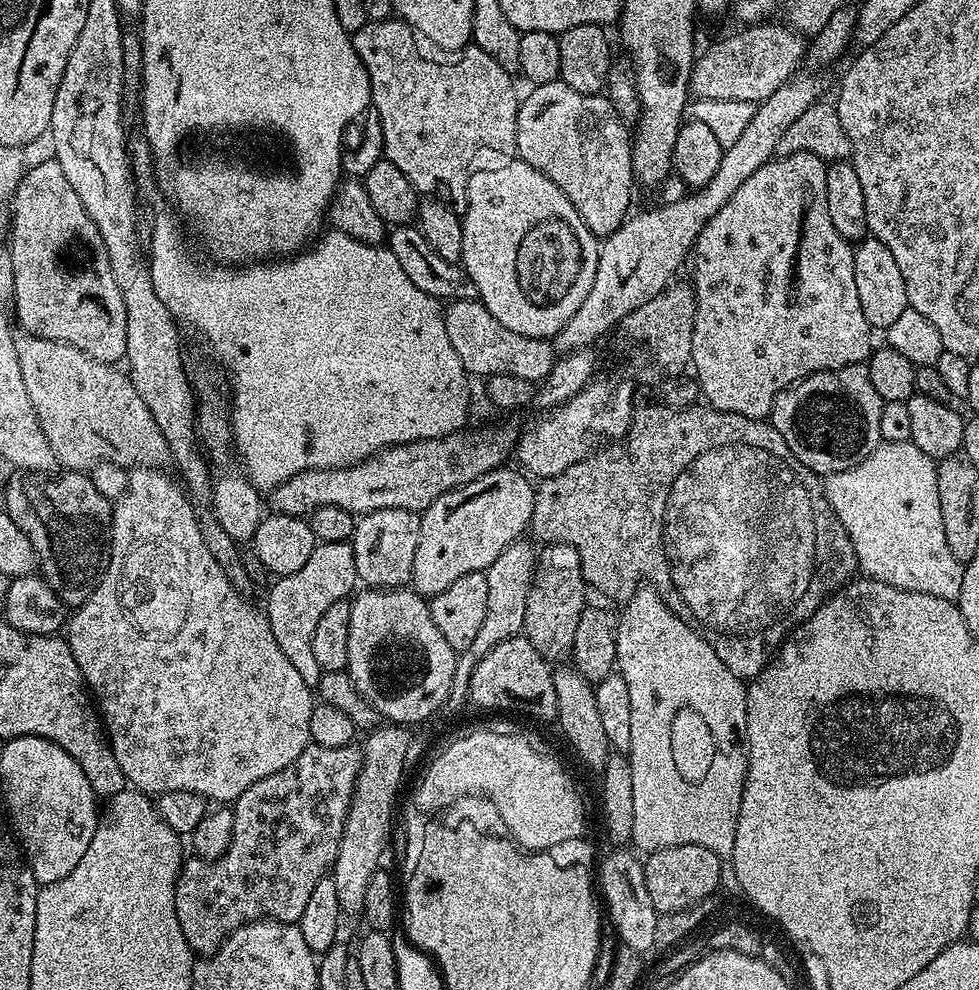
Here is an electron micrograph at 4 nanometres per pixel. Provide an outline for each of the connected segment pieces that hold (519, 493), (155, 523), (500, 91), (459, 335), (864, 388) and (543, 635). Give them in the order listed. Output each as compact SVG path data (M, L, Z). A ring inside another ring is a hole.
M508 467L495 468L460 488L443 492L424 509L420 516L418 551L414 554L411 583L418 595L431 598L442 594L446 586L458 582L458 578L466 574L487 572L502 550L529 531L536 488L523 471Z
M143 466L128 472L128 489L112 506L112 535L104 575L94 594L90 594L90 598L86 598L86 602L82 602L71 613L66 624L66 639L74 654L74 662L78 662L78 670L84 676L87 691L98 709L108 743L114 750L114 758L118 758L118 766L122 766L125 781L131 787L145 794L182 790L198 794L209 801L235 802L246 790L250 790L250 786L254 786L254 782L262 782L262 778L278 774L278 770L290 766L294 758L298 758L298 754L308 748L314 692L310 685L302 682L302 674L294 670L286 654L282 654L282 646L278 646L274 630L270 630L267 615L261 609L259 612L251 604L251 599L240 596L238 590L234 590L230 578L222 574L218 562L214 562L210 550L206 550L206 542L202 542L196 521L197 511L192 510L185 491L176 482L175 485L168 474L158 468Z
M393 18L391 20L374 20L366 26L362 26L362 30L358 30L352 36L352 45L362 62L362 66L366 66L366 74L370 78L371 107L374 109L374 114L380 120L380 125L382 126L383 159L394 162L394 166L398 166L398 170L402 170L402 174L406 174L406 178L410 178L410 182L416 187L417 192L421 194L443 194L453 205L460 206L468 199L469 178L482 170L502 170L502 166L506 166L511 160L517 159L516 123L518 122L520 100L518 95L516 96L515 86L512 85L514 76L513 73L502 70L502 66L498 66L498 62L494 62L494 58L490 58L490 54L486 54L486 50L475 46L463 49L453 59L457 59L453 64L435 64L434 61L427 60L420 53L416 40L418 41L417 33L405 20Z
M478 298L475 300L453 300L444 308L444 321L446 322L446 335L450 337L450 346L454 346L454 354L462 362L462 366L473 377L487 378L494 374L514 374L514 378L526 378L533 382L543 382L552 373L552 366L558 356L553 345L547 339L538 336L527 336L506 330L490 310Z
M867 363L851 364L835 368L829 372L816 372L813 376L805 376L796 384L791 384L786 390L776 395L776 401L770 413L770 423L786 438L786 446L811 472L817 474L831 474L850 470L858 466L882 442L878 421L882 415L884 405L878 390L874 390L874 382L870 382L870 370Z
M544 544L536 558L536 569L532 575L530 598L526 598L526 622L523 636L549 662L560 662L569 655L574 646L574 633L578 627L578 618L586 606L584 600L586 585L578 550L565 544Z

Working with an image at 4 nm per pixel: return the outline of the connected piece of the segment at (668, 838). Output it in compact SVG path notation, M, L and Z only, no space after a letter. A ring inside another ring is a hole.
M640 586L628 597L623 605L624 613L618 616L616 624L616 667L618 675L626 678L626 686L630 686L630 746L626 753L630 762L630 770L634 774L634 830L631 843L641 853L657 852L660 848L669 848L675 844L701 844L721 858L731 857L734 850L734 834L738 822L738 810L744 793L744 779L748 769L746 751L746 706L748 693L745 685L726 670L722 658L714 654L714 650L686 621L682 621L664 604L652 586Z

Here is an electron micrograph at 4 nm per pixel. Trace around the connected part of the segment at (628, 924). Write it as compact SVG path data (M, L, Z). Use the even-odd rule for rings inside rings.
M628 850L612 851L616 852L610 853L601 862L600 868L598 864L598 892L602 897L607 919L608 916L612 919L612 928L620 939L619 943L623 947L632 948L635 952L644 954L647 953L647 948L651 949L654 945L654 926L659 920L654 902L650 902L650 890L646 890L644 865L635 851L632 851L633 853L624 852Z

